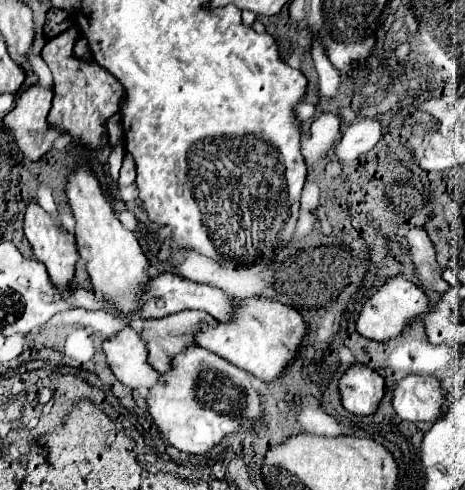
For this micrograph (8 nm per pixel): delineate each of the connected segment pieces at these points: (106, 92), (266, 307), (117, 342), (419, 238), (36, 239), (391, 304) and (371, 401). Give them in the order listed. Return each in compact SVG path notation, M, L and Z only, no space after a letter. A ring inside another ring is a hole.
M76 26L50 38L42 48L42 58L52 70L54 76L54 100L48 114L48 122L52 126L62 126L70 136L78 136L82 144L92 148L102 148L108 142L106 136L106 120L120 110L122 100L122 84L114 80L110 72L100 68L98 64L88 64L84 60L74 58L72 48L78 38Z
M234 298L234 314L228 322L218 320L216 326L206 324L194 334L198 346L226 358L238 368L250 372L262 382L272 382L280 378L284 368L296 358L302 338L306 334L306 324L298 310L284 306L270 298Z
M126 326L114 338L104 340L102 350L108 366L122 384L148 390L158 380L158 372L146 360L146 346L132 326Z
M420 226L410 228L406 240L408 240L408 254L414 264L414 276L422 282L422 286L440 294L448 290L444 284L446 280L442 280L442 276L438 274L442 272L442 268L436 264L436 252L424 228Z
M34 200L26 204L22 230L24 230L24 236L28 238L28 242L30 242L32 250L34 250L36 260L46 266L52 282L54 282L58 288L66 290L68 284L70 284L70 280L74 278L74 264L76 264L76 260L78 260L76 244L74 244L72 234L66 232L64 228L60 228L60 226L54 222L54 218L52 218L46 210L42 210L42 208L38 206L38 202L34 202Z
M392 276L392 278L386 278L386 282L364 302L362 312L356 320L356 332L370 340L390 340L390 338L396 338L398 334L402 334L404 326L410 320L420 318L426 312L428 312L426 294L412 282L404 280L402 276Z
M352 364L338 380L342 406L352 414L368 416L378 410L384 396L384 378L364 364Z

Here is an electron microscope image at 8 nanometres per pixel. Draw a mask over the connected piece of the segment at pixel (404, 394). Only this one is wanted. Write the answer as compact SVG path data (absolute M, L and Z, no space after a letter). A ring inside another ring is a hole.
M408 374L392 392L392 408L402 420L434 422L442 414L446 392L432 376Z

